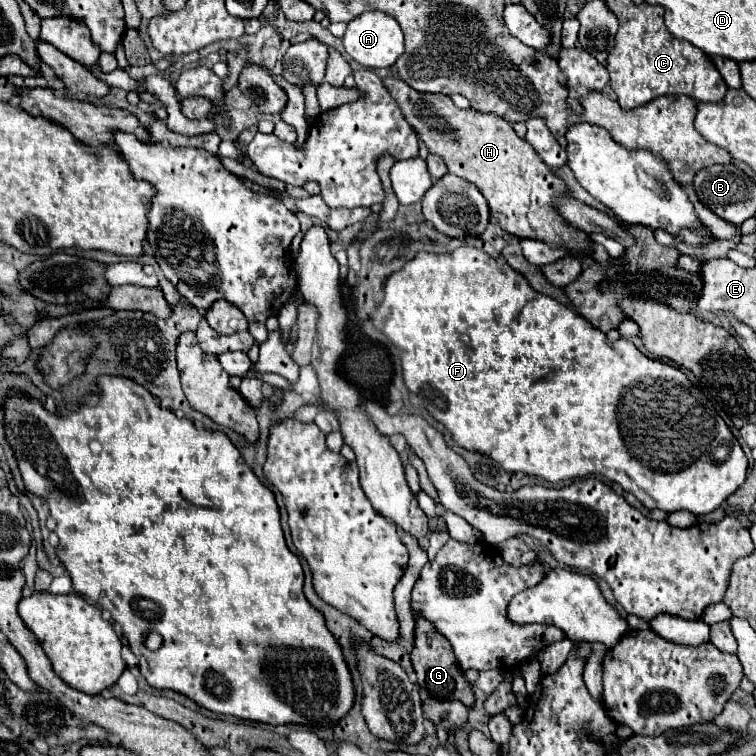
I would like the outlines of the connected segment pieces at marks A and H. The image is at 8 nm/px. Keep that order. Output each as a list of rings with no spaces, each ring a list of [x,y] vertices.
[[[365,12],[347,24],[343,46],[345,52],[365,68],[389,68],[403,54],[403,32],[393,16],[385,12]]]
[[[387,76],[387,78],[383,78],[383,82],[385,82],[389,94],[393,96],[393,100],[397,102],[397,106],[401,108],[405,120],[413,126],[417,136],[427,144],[429,152],[441,156],[447,162],[447,168],[449,168],[451,174],[469,180],[471,184],[475,184],[481,190],[481,194],[489,202],[491,216],[497,218],[499,226],[505,232],[515,234],[519,238],[543,240],[543,242],[547,242],[551,246],[563,246],[575,256],[577,254],[587,254],[589,238],[585,236],[585,232],[569,226],[553,210],[553,198],[555,196],[567,196],[563,180],[557,178],[545,162],[541,162],[541,158],[531,148],[531,144],[527,140],[519,138],[507,120],[503,120],[503,118],[499,118],[495,114],[481,114],[481,112],[471,110],[471,108],[469,110],[461,110],[461,108],[457,108],[453,104],[453,100],[449,96],[445,96],[445,94],[421,94],[421,92],[409,88],[409,84],[405,84],[401,78],[395,78],[395,76]]]

